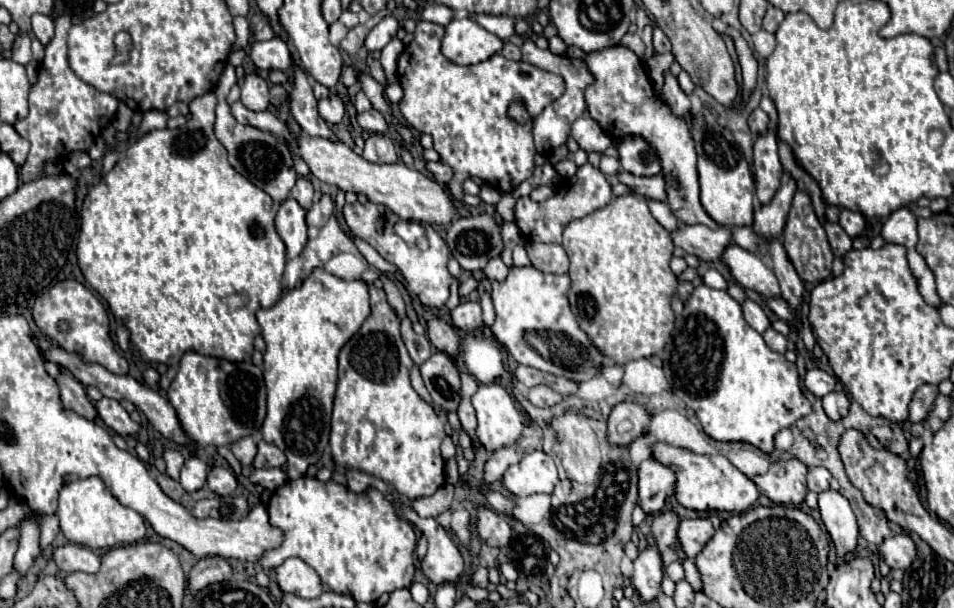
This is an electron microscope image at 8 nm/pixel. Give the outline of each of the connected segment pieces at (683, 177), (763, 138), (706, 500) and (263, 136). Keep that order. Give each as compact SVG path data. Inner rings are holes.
M611 46L585 56L585 64L593 74L593 84L585 90L587 112L591 118L611 136L641 136L655 150L661 164L661 176L665 178L667 204L677 220L683 224L705 224L717 230L719 224L703 210L699 202L699 182L697 182L697 154L691 134L687 136L687 122L671 112L671 108L661 102L655 92L641 58L625 46Z
M771 98L761 100L761 110L765 110L771 118L769 128L755 140L753 146L753 174L755 174L755 196L761 204L767 204L779 188L781 180L781 162L779 162L779 146L777 146L777 110Z
M655 442L651 448L651 456L661 462L663 466L671 468L675 472L675 498L681 506L691 510L725 510L725 512L745 512L755 504L759 498L757 486L739 472L725 456L721 454L695 454L685 448L677 448L671 444Z
M229 62L221 74L221 80L215 88L215 96L217 96L217 122L215 122L215 136L217 140L225 146L227 154L229 154L229 162L231 166L245 176L251 184L255 184L257 188L261 188L263 192L267 192L275 202L283 202L289 196L289 190L295 186L297 182L297 174L293 168L293 158L289 152L289 146L285 142L281 142L277 136L269 134L269 132L261 132L253 126L243 126L239 124L231 112L229 112L229 104L225 102L227 92L231 90L231 86L235 84L235 66Z

